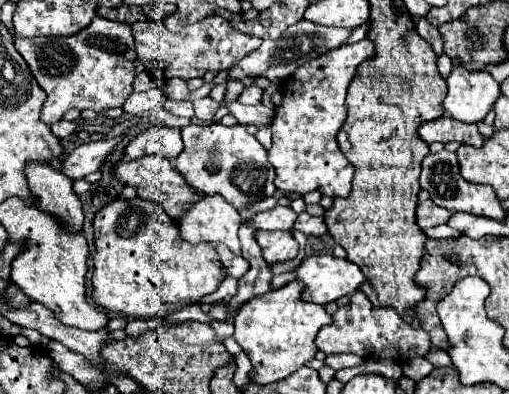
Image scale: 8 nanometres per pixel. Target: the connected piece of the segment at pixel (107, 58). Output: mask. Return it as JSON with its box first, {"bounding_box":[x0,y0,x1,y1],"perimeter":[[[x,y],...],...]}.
{"bounding_box":[16,16,134,124],"perimeter":[[[96,16],[92,24],[64,38],[20,38],[16,36],[16,50],[22,54],[30,66],[40,88],[46,92],[42,106],[42,122],[54,124],[62,120],[64,112],[70,108],[86,110],[92,108],[102,112],[106,108],[116,108],[126,102],[134,92],[132,82],[134,72],[134,36],[128,24],[112,22]]]}

